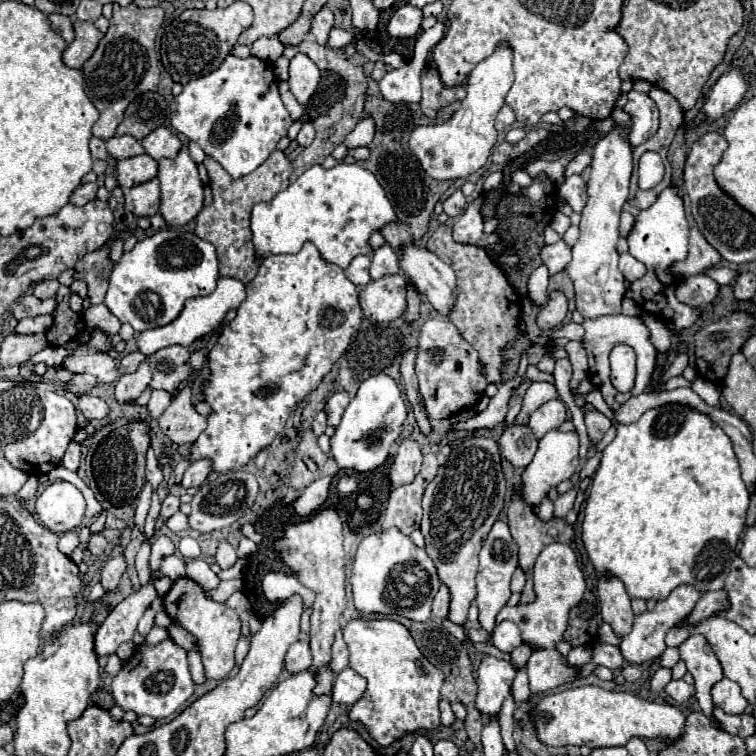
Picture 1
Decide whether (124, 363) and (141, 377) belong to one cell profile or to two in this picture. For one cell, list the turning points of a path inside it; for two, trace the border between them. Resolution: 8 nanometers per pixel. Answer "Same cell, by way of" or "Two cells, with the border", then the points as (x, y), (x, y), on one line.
Two cells, with the border (122, 375), (135, 372), (135, 370), (137, 370), (137, 368), (144, 361), (146, 361)

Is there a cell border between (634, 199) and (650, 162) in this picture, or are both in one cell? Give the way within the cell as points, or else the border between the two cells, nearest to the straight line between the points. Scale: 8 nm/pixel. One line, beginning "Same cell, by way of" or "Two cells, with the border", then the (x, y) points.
Two cells, with the border (637, 168), (639, 188), (641, 190), (650, 190), (657, 186), (664, 178), (664, 163)

